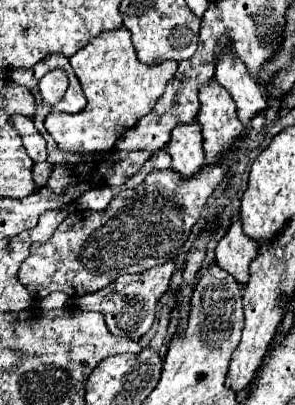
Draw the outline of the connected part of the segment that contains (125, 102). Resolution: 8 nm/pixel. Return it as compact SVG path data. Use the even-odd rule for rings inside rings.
M125 27L95 37L87 47L79 49L69 61L87 97L87 107L83 113L77 114L52 110L45 119L45 129L61 149L75 153L113 149L119 137L127 129L131 129L135 121L139 121L139 117L147 115L153 109L157 99L163 95L167 81L177 71L177 63L141 63L135 55L131 35Z

